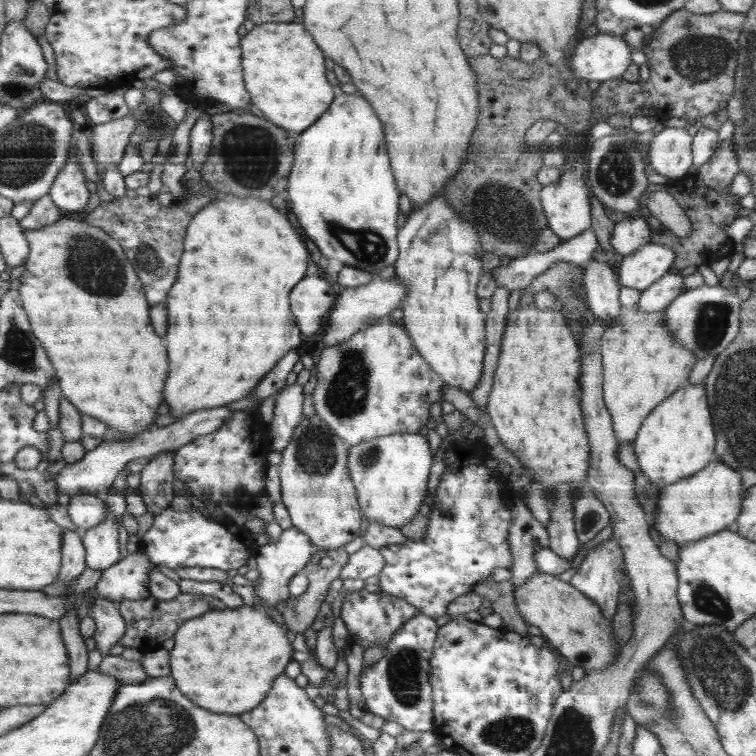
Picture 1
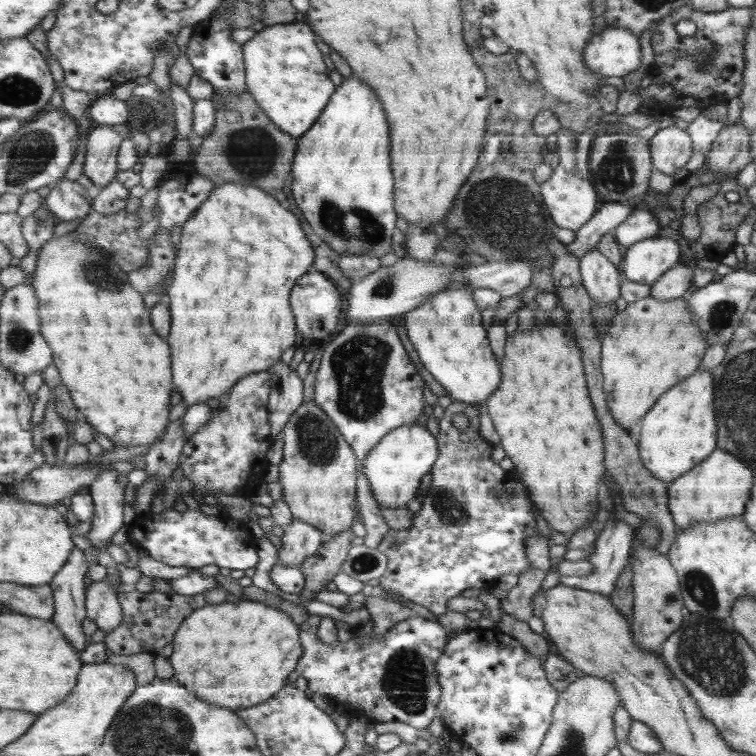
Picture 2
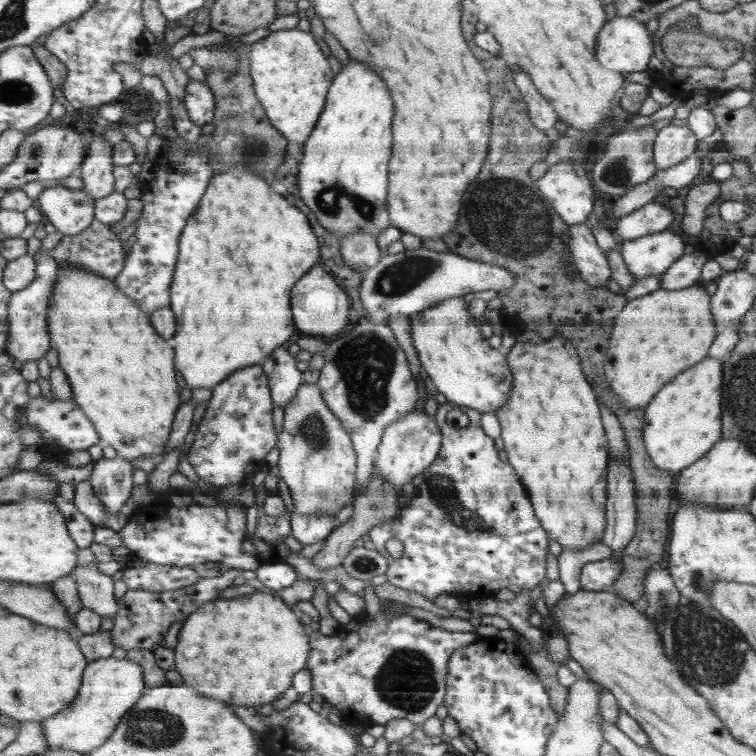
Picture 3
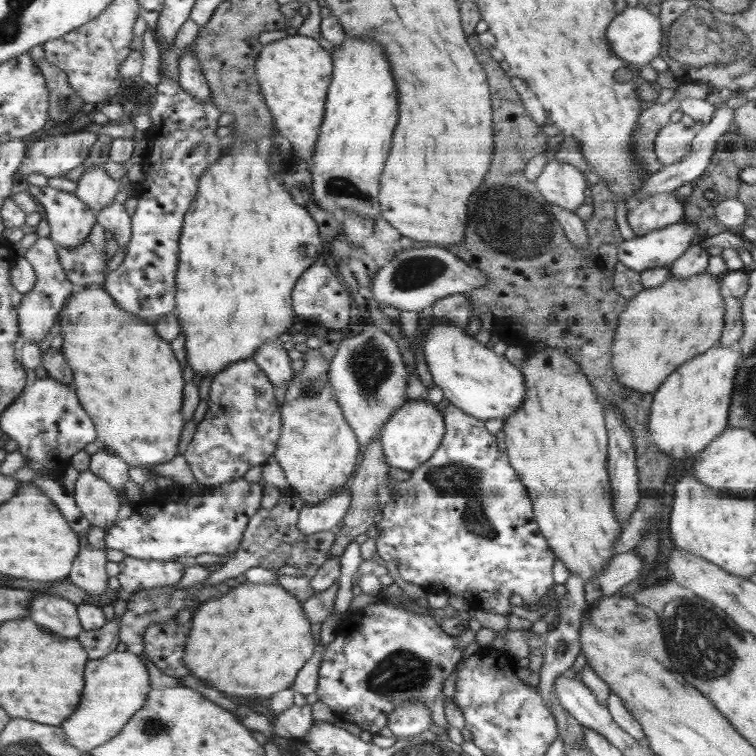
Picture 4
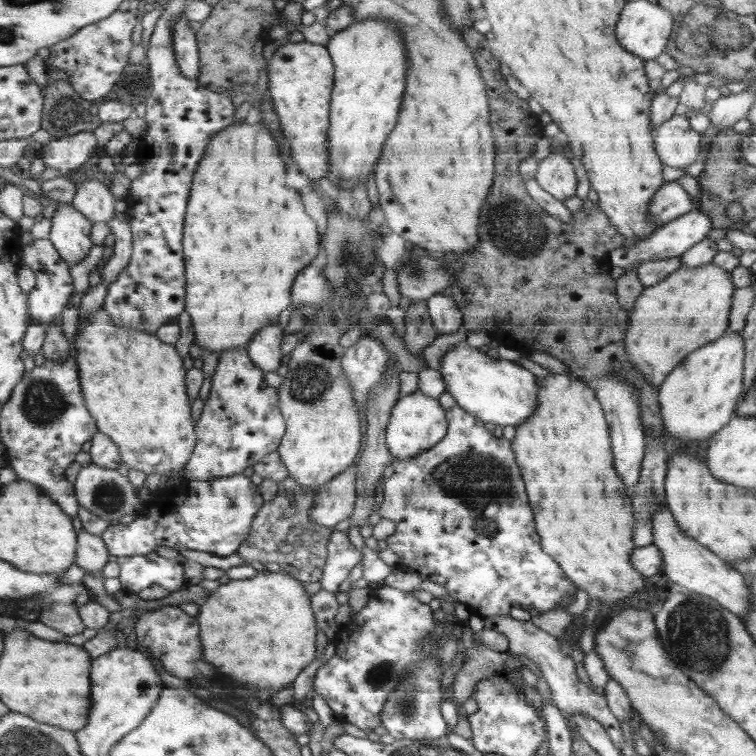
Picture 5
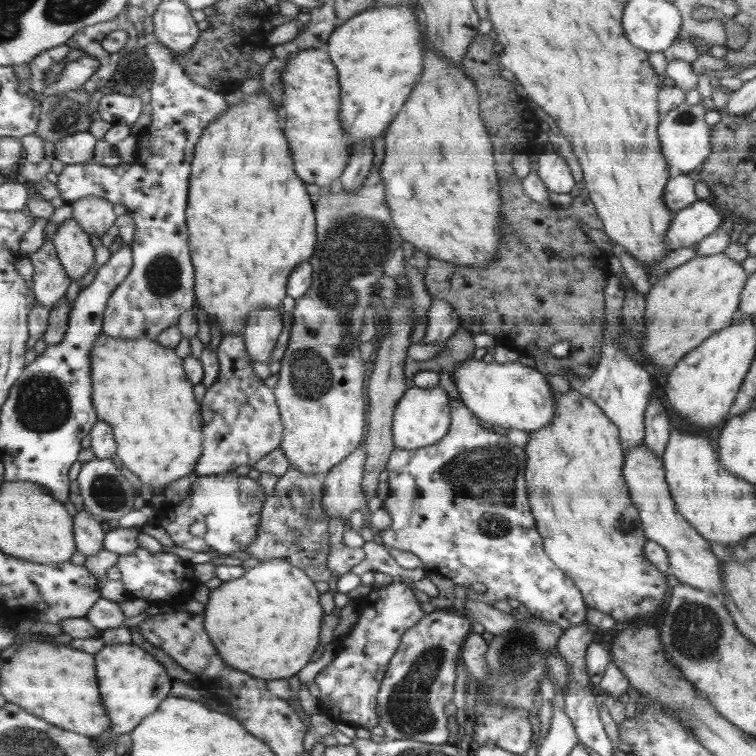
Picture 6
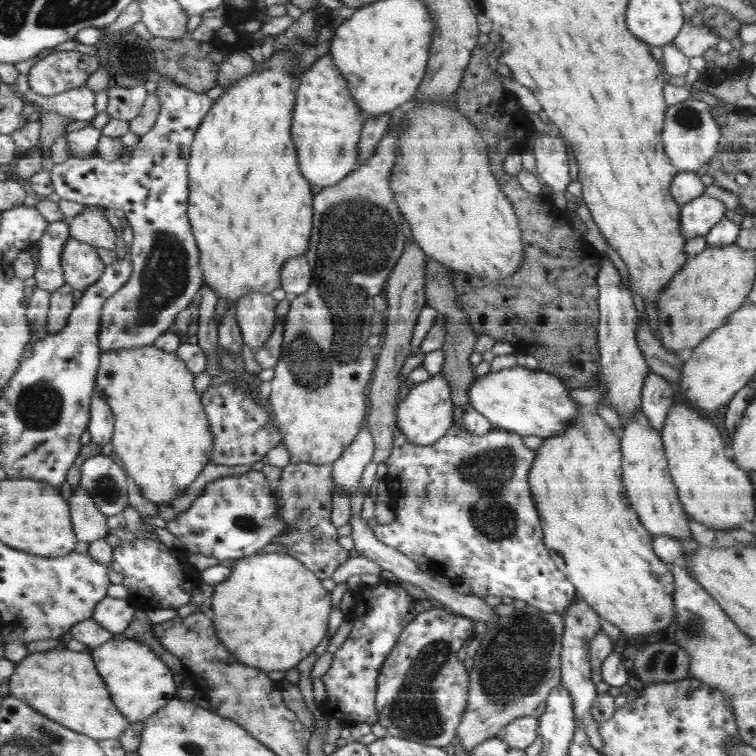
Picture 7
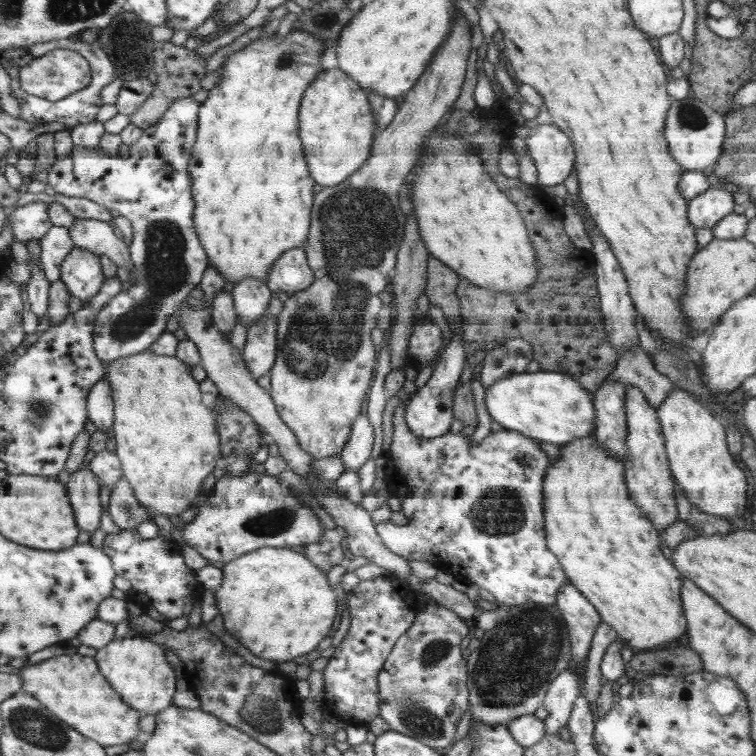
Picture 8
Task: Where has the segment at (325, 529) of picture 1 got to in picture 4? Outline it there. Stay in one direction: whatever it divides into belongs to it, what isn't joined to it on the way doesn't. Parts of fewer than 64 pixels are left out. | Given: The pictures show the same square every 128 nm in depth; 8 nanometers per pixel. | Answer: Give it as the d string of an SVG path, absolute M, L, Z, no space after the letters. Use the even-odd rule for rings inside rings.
M303 349L304 367L296 371L294 378L290 379L282 401L282 426L285 430L282 430L274 457L282 467L290 488L304 499L305 505L316 505L338 493L338 489L342 489L342 484L350 478L356 468L361 443L356 440L356 434L344 419L340 403L332 395L332 385L328 383L330 361L322 357L320 349Z

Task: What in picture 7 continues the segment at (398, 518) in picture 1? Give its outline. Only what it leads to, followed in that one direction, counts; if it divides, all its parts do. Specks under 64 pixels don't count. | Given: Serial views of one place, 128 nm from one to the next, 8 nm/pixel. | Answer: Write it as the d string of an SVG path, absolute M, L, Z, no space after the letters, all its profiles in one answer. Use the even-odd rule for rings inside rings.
M440 373L430 379L414 384L407 396L398 402L395 410L397 426L406 435L406 439L416 445L428 446L441 440L452 428L452 402L450 402L450 384Z

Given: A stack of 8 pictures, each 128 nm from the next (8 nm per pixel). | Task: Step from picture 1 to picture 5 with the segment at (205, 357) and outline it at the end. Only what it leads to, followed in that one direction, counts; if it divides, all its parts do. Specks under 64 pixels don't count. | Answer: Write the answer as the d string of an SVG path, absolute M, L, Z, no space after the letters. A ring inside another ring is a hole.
M253 116L245 121L232 123L226 128L214 133L210 137L210 142L206 145L204 157L200 159L198 168L191 181L190 195L188 198L184 229L183 229L183 256L185 261L184 275L186 275L186 306L184 311L190 316L192 327L195 333L194 341L200 346L204 346L210 351L220 355L224 351L234 347L247 347L253 340L254 333L258 333L262 328L271 326L278 319L278 314L290 304L290 288L294 284L296 275L314 261L314 256L318 254L318 228L316 222L304 212L304 206L300 202L300 194L286 186L286 170L284 158L281 156L280 148L270 130L266 128L258 116Z

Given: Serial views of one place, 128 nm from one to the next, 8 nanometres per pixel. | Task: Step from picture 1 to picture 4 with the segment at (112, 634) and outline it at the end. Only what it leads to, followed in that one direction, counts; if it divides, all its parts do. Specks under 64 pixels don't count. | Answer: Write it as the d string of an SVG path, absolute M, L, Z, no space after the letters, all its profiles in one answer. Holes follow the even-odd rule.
M89 543L82 546L82 552L78 553L72 572L68 573L69 582L90 595L103 594L108 590L110 576L105 570L108 562L106 550Z

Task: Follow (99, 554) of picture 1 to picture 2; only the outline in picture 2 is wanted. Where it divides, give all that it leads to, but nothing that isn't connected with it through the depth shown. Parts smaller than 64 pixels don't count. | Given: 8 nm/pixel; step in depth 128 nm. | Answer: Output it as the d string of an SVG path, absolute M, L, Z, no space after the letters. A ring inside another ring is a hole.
M113 468L103 470L98 479L90 483L89 492L95 507L88 539L94 553L98 554L98 549L108 548L108 539L112 539L116 532L126 530L122 515L124 490L128 484L127 473L118 472Z

